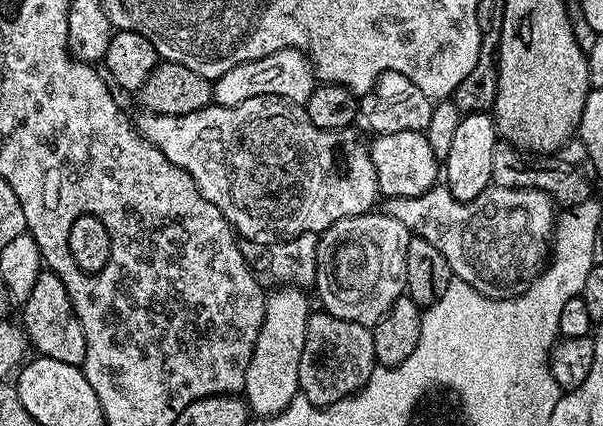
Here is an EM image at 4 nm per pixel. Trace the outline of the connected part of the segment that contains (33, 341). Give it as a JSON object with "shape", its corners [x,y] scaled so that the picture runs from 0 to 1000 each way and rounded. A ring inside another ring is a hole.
{"shape":[[[70,636],[65,655],[58,655],[58,674],[51,692],[38,711],[41,725],[32,746],[53,817],[66,836],[98,843],[98,852],[118,852],[139,859],[144,833],[144,796],[138,786],[138,768],[118,721],[118,702],[111,692],[111,674],[104,674],[104,655],[98,646]]]}

